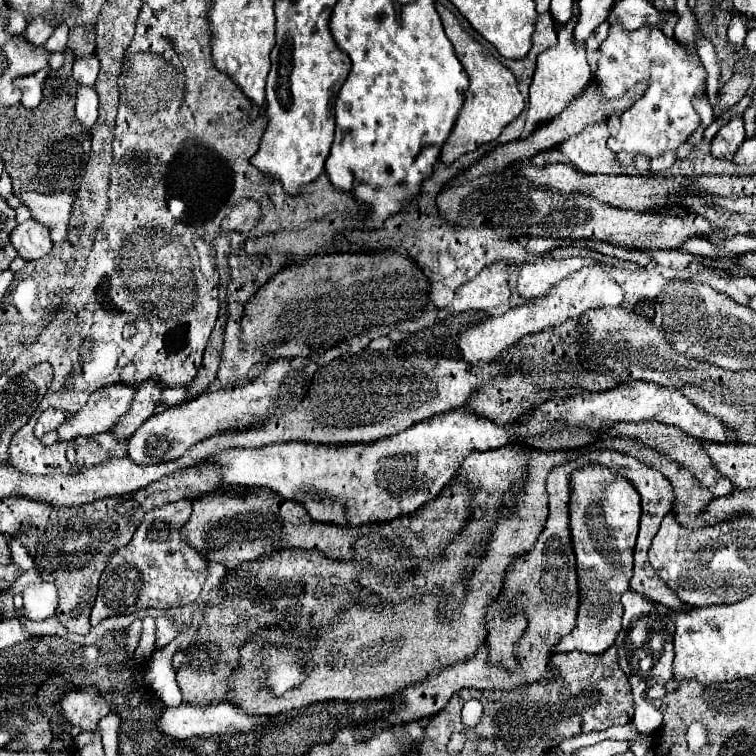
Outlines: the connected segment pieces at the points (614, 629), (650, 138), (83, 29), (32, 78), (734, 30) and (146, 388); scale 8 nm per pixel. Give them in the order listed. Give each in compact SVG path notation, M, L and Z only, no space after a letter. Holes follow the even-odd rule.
M589 464L571 476L571 538L577 556L577 578L581 590L581 606L577 626L567 634L553 652L581 650L587 654L603 654L613 646L621 630L621 594L629 590L633 574L633 548L639 532L641 500L635 488L615 476L609 468Z
M615 24L609 30L609 38L599 46L599 54L593 82L603 100L623 94L623 84L633 86L637 82L647 82L643 96L633 104L633 108L621 114L619 132L607 140L607 146L613 152L627 150L629 154L657 158L665 152L677 150L701 124L701 118L693 108L693 98L705 96L707 72L699 56L689 54L675 38L665 36L659 28L637 28L627 32ZM613 36L619 40L613 40ZM613 86L619 86L619 92L613 92Z
M75 26L69 32L67 44L77 58L91 56L95 52L95 28L93 26Z
M43 68L35 74L21 76L21 78L15 80L15 86L23 92L23 98L21 98L23 106L37 108L37 104L41 102L41 86L43 86L43 80L45 80L47 72L49 72L49 68Z
M737 14L737 16L733 16L733 20L731 20L729 28L727 28L727 38L735 46L735 50L739 50L743 46L743 42L745 42L747 22L749 22L749 18L745 18L743 14Z
M145 380L139 384L137 394L131 402L129 412L115 424L113 434L121 440L127 440L135 434L135 430L155 414L155 408L161 404L163 384L159 380Z

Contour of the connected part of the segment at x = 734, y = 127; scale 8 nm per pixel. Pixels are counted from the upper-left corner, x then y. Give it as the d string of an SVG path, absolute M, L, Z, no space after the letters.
M733 116L713 138L711 142L711 154L715 158L731 158L739 146L745 142L745 130L743 130L743 118Z

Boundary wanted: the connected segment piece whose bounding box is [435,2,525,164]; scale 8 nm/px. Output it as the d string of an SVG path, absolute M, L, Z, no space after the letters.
M437 2L435 8L437 8L437 12L439 12L441 20L443 20L447 38L451 40L451 44L455 48L455 54L457 54L459 62L463 64L463 68L465 68L465 72L469 76L469 90L467 90L465 102L463 102L463 106L459 110L459 116L457 116L455 126L451 130L451 136L445 140L445 144L441 148L441 160L445 164L451 164L461 154L471 152L477 146L495 140L501 134L501 130L521 114L525 102L523 102L523 96L521 96L521 92L517 88L517 80L515 80L513 72L509 68L505 68L495 56L491 56L479 42L475 42L461 28L459 20L441 2Z

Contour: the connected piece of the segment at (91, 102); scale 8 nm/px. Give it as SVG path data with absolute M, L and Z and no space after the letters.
M79 86L77 104L75 104L75 118L85 130L91 130L91 126L97 120L97 92L95 92L95 88L81 88Z

